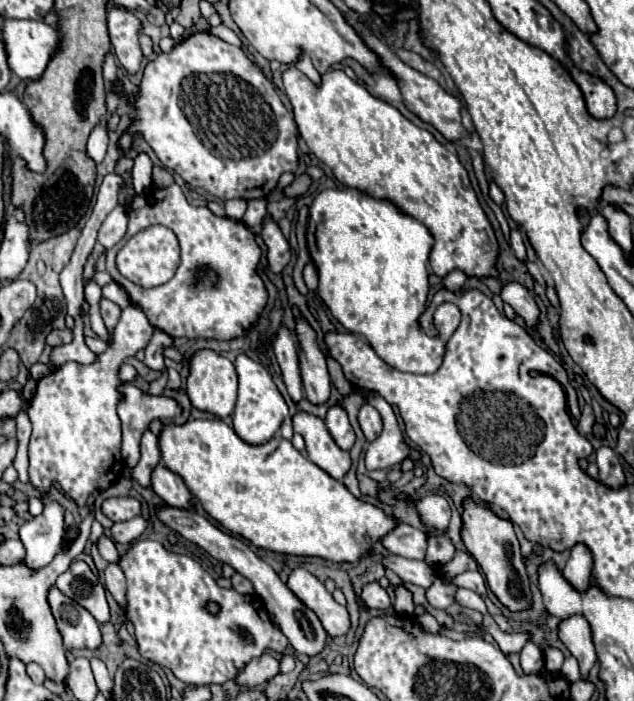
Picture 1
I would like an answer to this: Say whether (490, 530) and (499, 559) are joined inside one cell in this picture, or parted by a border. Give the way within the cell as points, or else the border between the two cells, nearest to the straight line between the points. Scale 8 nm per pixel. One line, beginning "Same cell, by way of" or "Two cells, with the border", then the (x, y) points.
Same cell, by way of (494, 548)

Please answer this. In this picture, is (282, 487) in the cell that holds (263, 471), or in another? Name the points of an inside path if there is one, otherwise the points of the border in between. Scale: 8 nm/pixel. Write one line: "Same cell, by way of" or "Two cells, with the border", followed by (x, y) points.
Same cell, by way of (279, 471)

